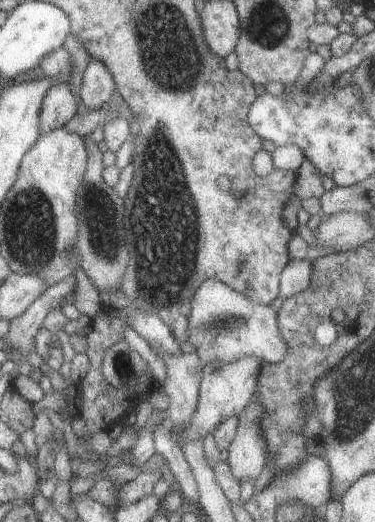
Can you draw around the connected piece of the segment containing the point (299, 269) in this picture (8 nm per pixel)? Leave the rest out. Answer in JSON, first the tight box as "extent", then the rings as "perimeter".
{"extent":[277,259,311,299],"perimeter":[[[289,259],[284,269],[279,273],[277,296],[286,299],[308,287],[311,279],[311,261],[306,259]]]}

